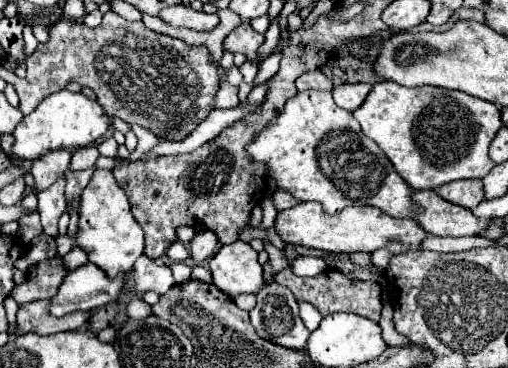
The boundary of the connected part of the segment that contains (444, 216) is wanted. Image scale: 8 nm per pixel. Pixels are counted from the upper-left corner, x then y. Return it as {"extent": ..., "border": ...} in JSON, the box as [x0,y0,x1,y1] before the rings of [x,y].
{"extent":[413,191,491,235],"border":[[[415,191],[413,199],[423,207],[423,213],[417,215],[417,221],[431,235],[481,235],[491,225],[489,219],[479,219],[469,209],[451,205],[449,201],[441,199],[435,191]]]}

